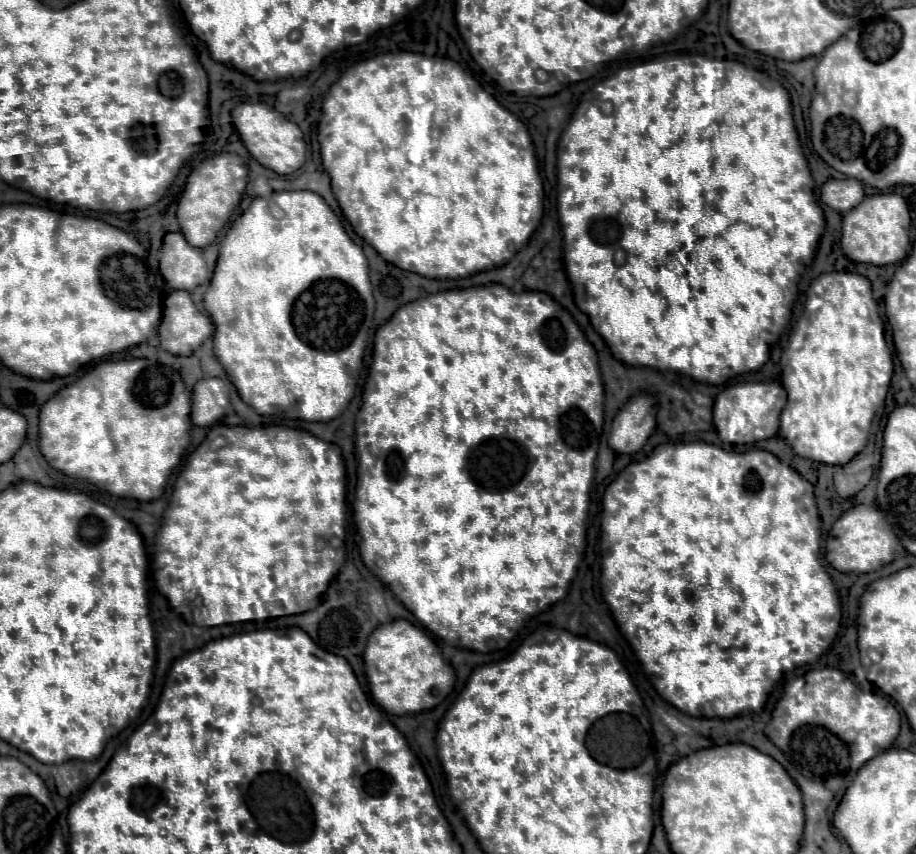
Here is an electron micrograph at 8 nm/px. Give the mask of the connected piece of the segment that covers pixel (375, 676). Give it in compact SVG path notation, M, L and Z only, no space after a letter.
M407 619L379 625L367 639L363 653L371 697L391 715L419 713L439 705L453 689L455 671L443 661L433 639Z

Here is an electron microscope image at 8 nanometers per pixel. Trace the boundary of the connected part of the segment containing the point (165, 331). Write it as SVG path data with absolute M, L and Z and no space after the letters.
M171 291L165 299L163 321L159 325L161 349L173 355L193 355L201 343L213 335L213 321L201 313L187 291Z

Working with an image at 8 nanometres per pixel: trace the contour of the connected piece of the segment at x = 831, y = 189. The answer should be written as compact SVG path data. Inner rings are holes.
M829 179L821 187L821 201L839 213L857 207L863 201L863 185L857 179Z

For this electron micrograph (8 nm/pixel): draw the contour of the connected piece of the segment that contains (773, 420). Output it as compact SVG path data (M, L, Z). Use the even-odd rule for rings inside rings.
M739 381L725 387L713 405L713 423L723 443L749 445L761 439L769 439L779 429L779 415L787 403L785 389L775 381Z

